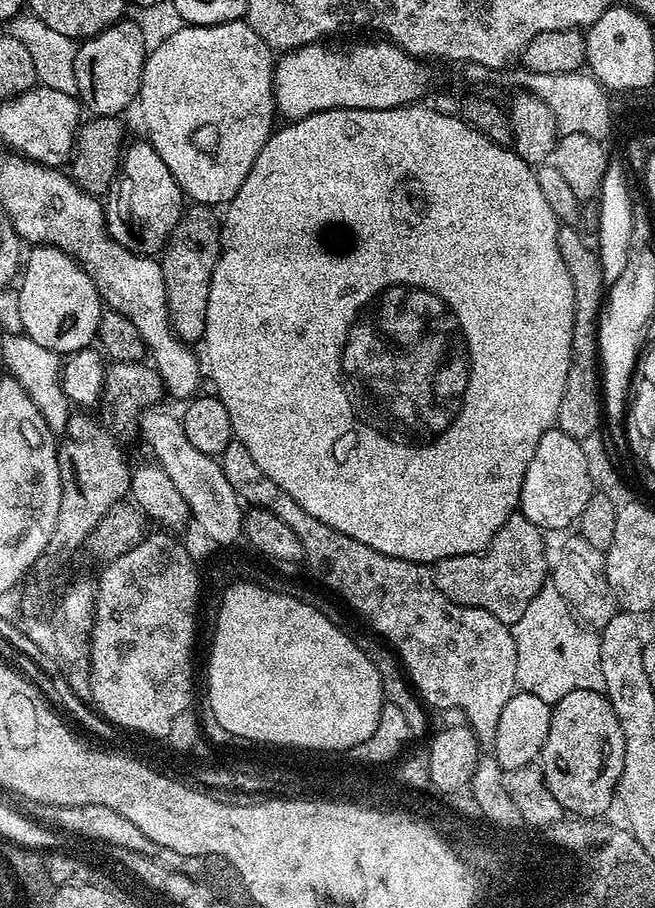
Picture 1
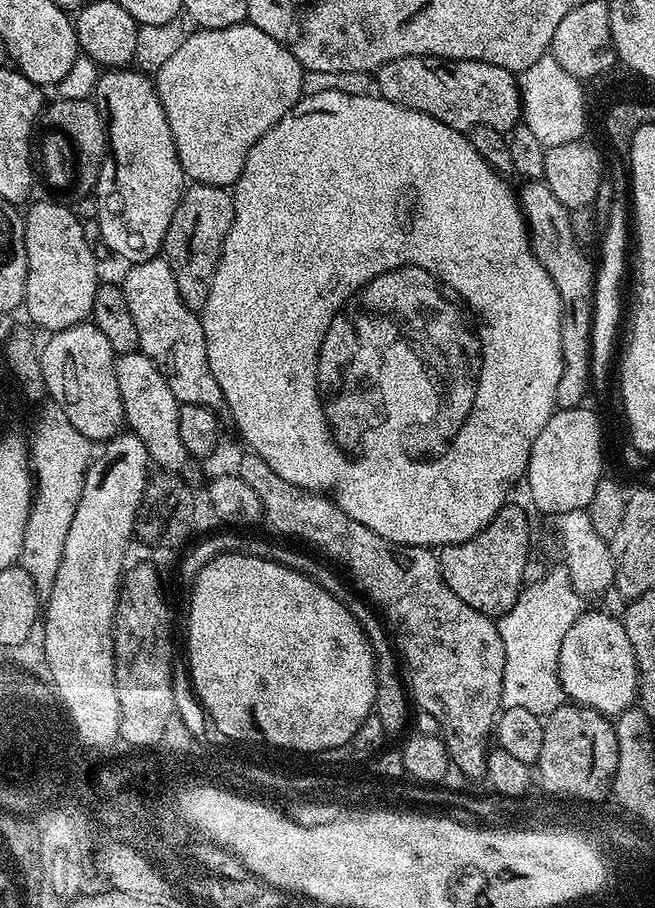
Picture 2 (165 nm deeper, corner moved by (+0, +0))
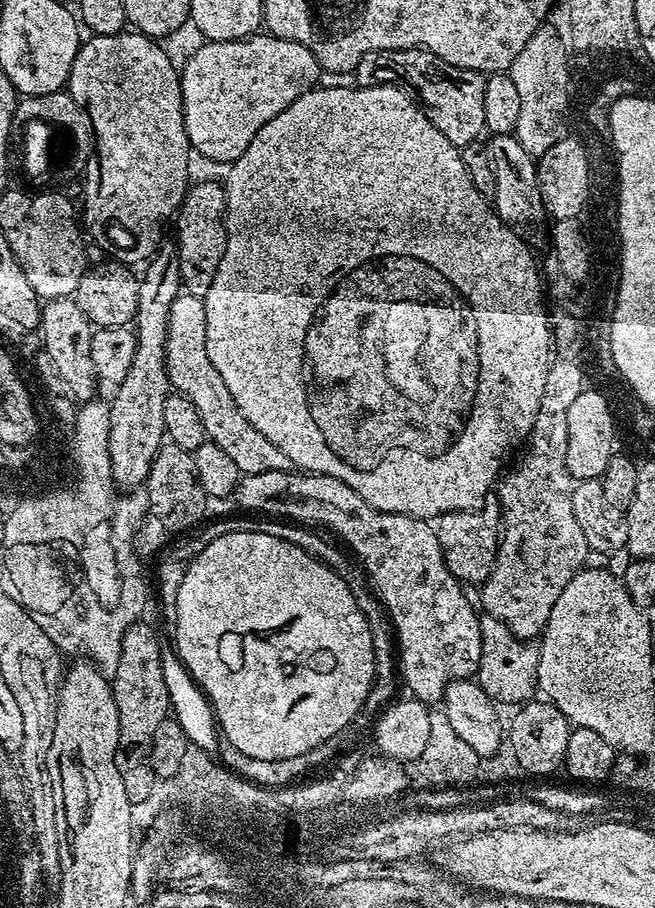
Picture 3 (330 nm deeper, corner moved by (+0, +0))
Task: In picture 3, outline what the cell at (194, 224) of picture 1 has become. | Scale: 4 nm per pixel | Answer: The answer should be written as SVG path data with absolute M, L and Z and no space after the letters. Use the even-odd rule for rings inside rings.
M204 180L201 184L193 183L184 193L184 200L178 209L179 216L174 247L180 263L180 283L187 295L203 298L210 286L214 286L218 262L222 262L222 254L226 254L228 194L225 185L215 184L212 180Z

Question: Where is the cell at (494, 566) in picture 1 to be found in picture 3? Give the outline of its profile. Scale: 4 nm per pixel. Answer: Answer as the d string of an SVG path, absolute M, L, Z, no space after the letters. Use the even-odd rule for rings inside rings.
M499 499L484 501L482 510L474 512L449 512L435 521L436 537L444 551L444 561L453 580L461 585L479 586L490 574L496 561L496 545L502 531Z

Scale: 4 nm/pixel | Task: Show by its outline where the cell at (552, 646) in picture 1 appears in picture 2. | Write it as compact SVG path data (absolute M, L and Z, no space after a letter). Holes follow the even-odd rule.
M557 564L538 582L532 581L521 589L518 602L497 619L506 663L503 667L503 686L500 695L503 709L529 710L541 718L565 703L564 688L557 670L558 654L566 631L583 613L583 597L577 594L570 582L567 567Z

